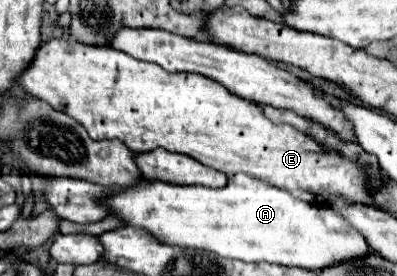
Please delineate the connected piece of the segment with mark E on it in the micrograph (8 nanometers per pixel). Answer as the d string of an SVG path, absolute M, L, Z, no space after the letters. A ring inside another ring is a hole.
M61 37L41 43L31 65L23 69L17 81L29 95L47 101L57 111L63 111L79 121L93 139L119 139L135 153L163 147L173 153L189 155L229 177L235 173L247 173L263 179L269 185L287 189L293 197L303 201L325 201L327 197L343 195L355 203L375 205L367 193L367 183L363 181L365 173L355 161L341 157L335 151L325 151L315 139L311 141L311 137L291 125L273 125L255 103L231 95L217 81L199 73L169 73L155 63L133 59L131 55L109 45L95 49L93 45L83 45L75 39Z

